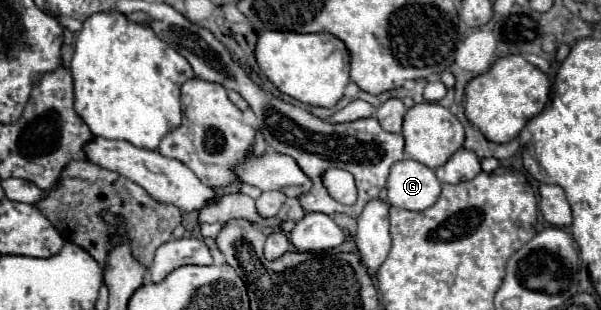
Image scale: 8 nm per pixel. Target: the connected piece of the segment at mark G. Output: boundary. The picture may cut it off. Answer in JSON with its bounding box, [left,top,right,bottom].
[387,159,441,211]

